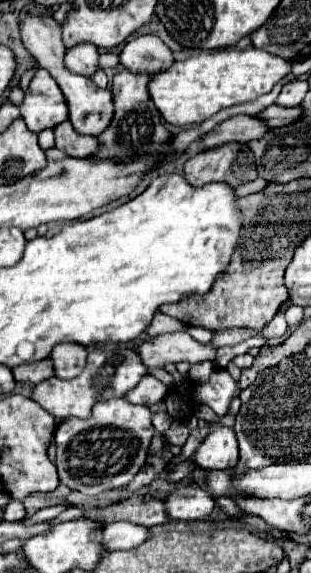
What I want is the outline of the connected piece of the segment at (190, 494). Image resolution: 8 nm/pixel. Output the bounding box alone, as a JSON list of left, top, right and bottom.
[164,486,216,520]

